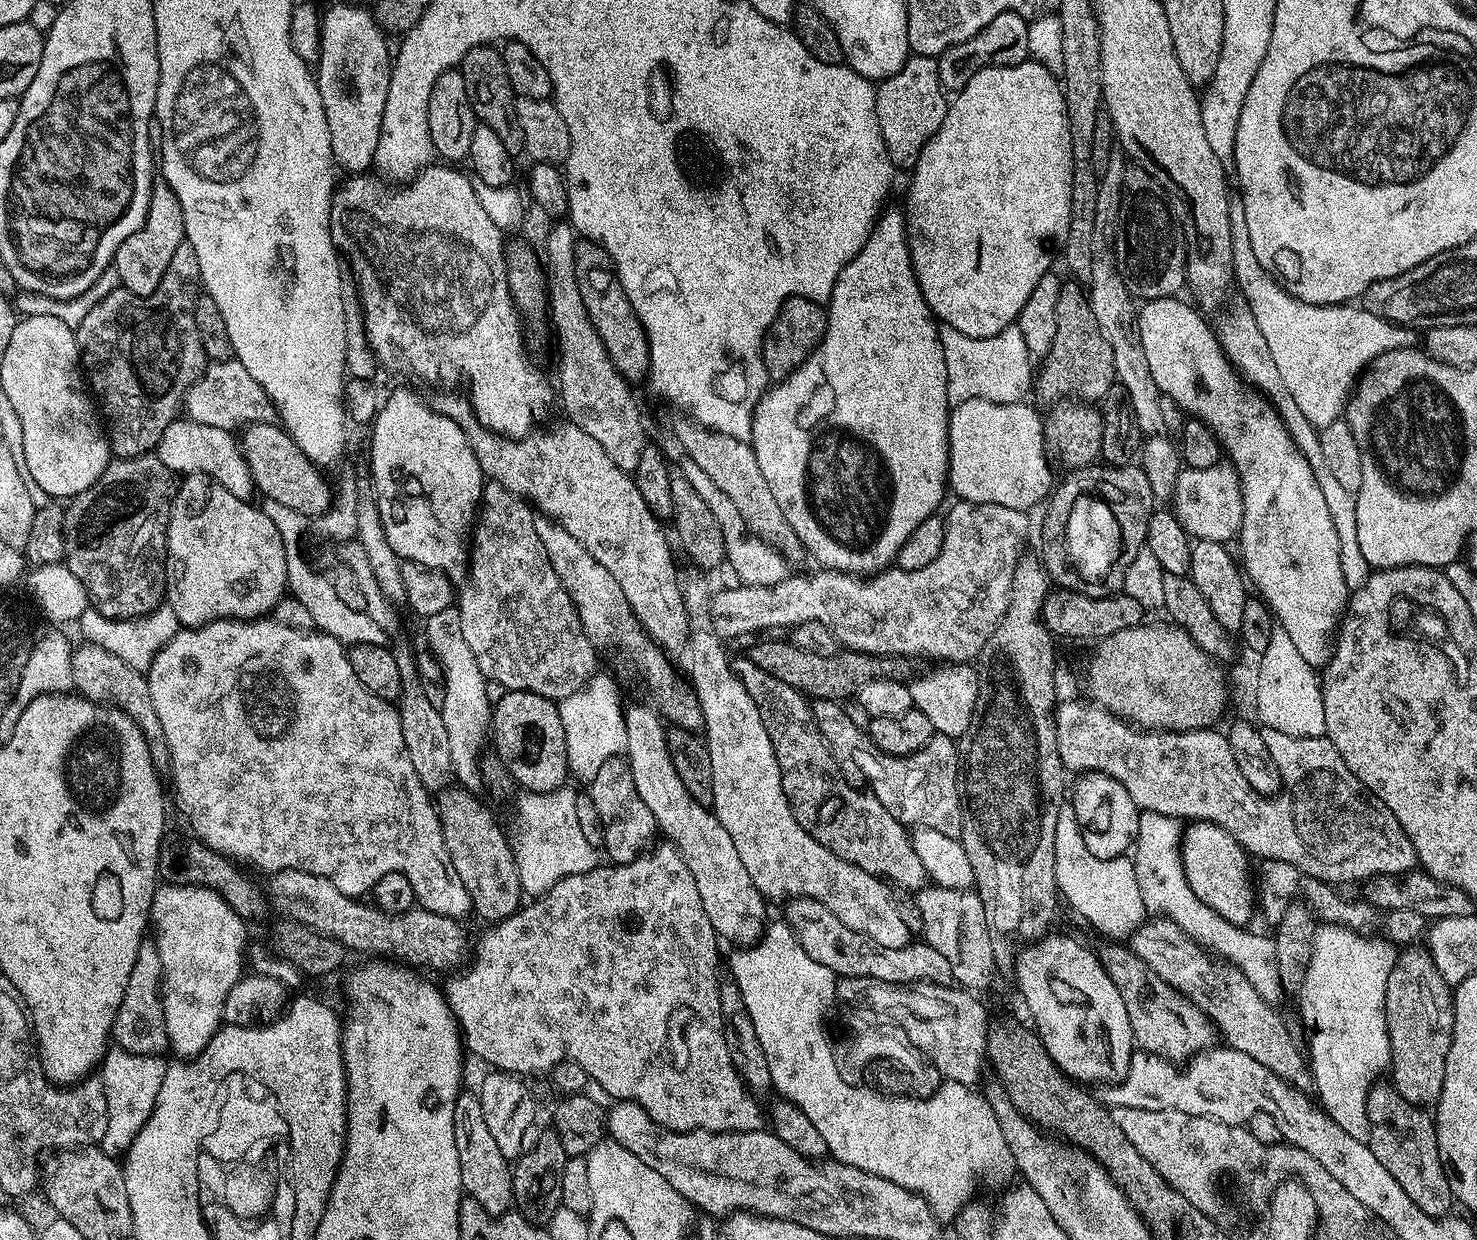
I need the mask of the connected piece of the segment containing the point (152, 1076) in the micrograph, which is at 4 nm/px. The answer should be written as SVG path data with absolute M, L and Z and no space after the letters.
M130 1052L124 1055L124 1072L116 1072L114 1076L108 1076L108 1072L114 1074L114 1070L108 1070L108 1067L101 1063L98 1068L100 1081L104 1083L104 1093L106 1094L106 1114L108 1115L108 1125L106 1134L102 1141L102 1150L105 1154L112 1157L119 1157L128 1151L128 1148L134 1142L138 1130L146 1122L146 1114L151 1114L150 1106L158 1098L158 1089L162 1086L162 1078L166 1078L166 1070L169 1061L163 1055L147 1056L146 1054L132 1054Z

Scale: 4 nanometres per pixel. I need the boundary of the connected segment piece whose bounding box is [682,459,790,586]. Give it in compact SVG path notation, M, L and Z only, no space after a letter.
M685 459L683 463L682 474L690 482L690 486L694 486L694 490L698 490L698 494L702 494L706 506L710 506L710 510L714 510L714 518L718 518L718 522L722 526L722 534L726 538L726 550L728 551L726 560L729 565L732 563L737 581L750 586L774 586L778 582L787 580L790 575L790 564L784 559L783 553L768 541L760 539L759 536L753 536L748 531L740 508L734 506L734 502L730 502L730 498L726 498L726 494L722 494L722 490L718 490L718 486L714 486L714 482L710 482L710 478L706 474L706 470L702 470L702 466L698 466L689 459Z

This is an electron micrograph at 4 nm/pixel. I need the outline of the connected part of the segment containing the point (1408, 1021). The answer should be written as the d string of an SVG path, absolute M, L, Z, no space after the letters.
M1404 956L1393 963L1386 994L1388 1037L1392 1047L1391 1087L1407 1104L1421 1110L1427 1109L1427 1104L1435 1105L1442 1094L1446 1058L1454 1034L1453 995L1453 989L1433 966L1431 956Z

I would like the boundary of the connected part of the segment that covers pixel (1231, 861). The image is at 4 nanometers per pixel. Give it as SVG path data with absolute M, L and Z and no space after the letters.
M1195 821L1181 835L1181 856L1184 873L1195 896L1224 920L1236 927L1245 927L1256 910L1256 888L1248 864L1250 856L1244 847L1217 824Z

